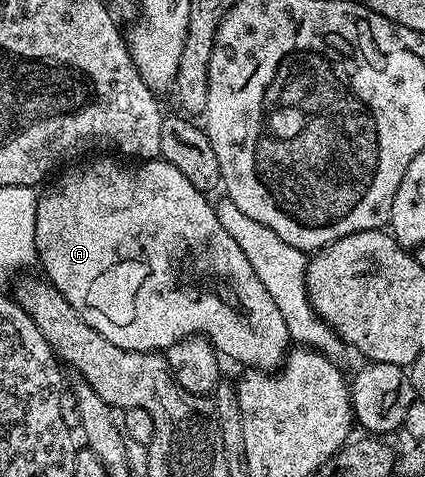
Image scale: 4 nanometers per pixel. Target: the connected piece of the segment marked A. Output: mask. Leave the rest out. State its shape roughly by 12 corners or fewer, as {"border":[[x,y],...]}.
{"border":[[162,159],[38,194],[46,280],[137,348],[292,344],[208,194]]}

